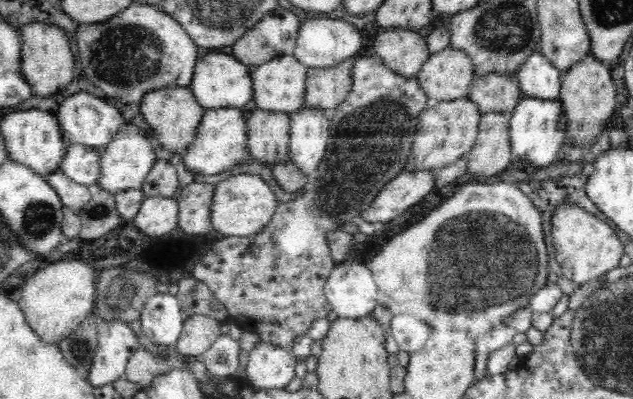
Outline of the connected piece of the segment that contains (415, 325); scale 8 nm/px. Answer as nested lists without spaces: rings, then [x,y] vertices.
[[[409,313],[393,315],[389,329],[398,343],[399,349],[407,351],[409,354],[419,351],[425,345],[425,341],[432,331],[423,321],[416,319]]]

